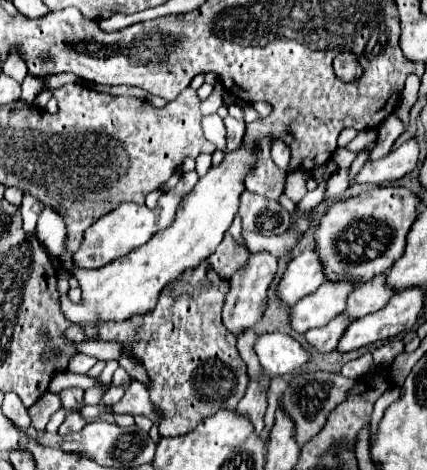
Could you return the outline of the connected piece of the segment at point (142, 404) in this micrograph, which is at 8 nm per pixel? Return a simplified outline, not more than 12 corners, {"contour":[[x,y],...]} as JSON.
{"contour":[[133,381],[113,413],[147,415],[157,423],[149,391]]}

